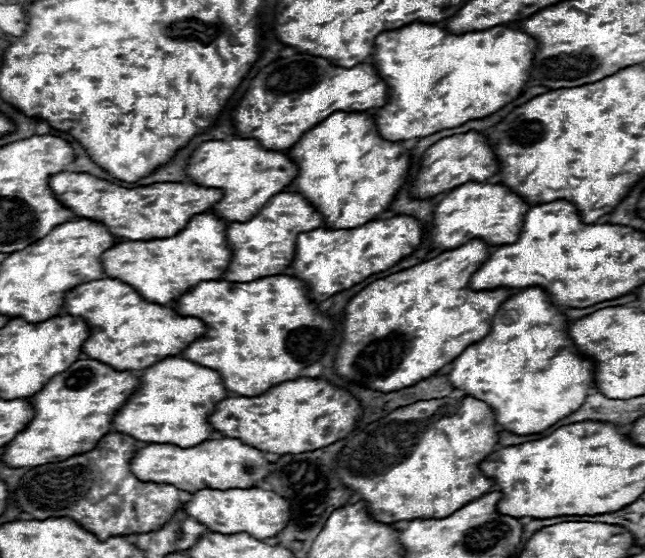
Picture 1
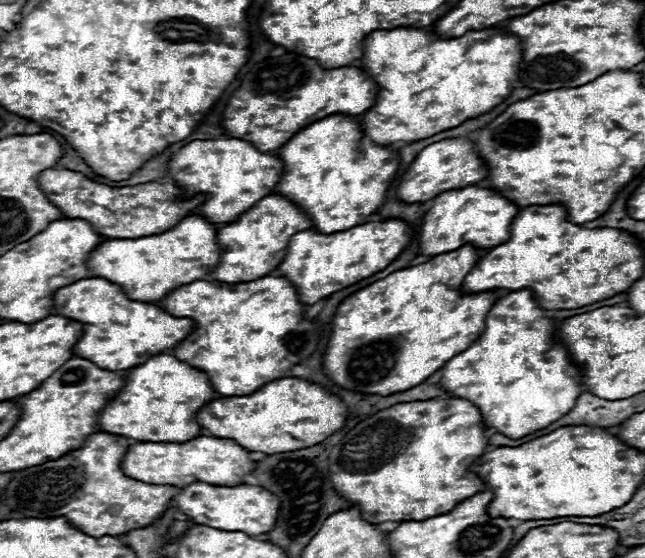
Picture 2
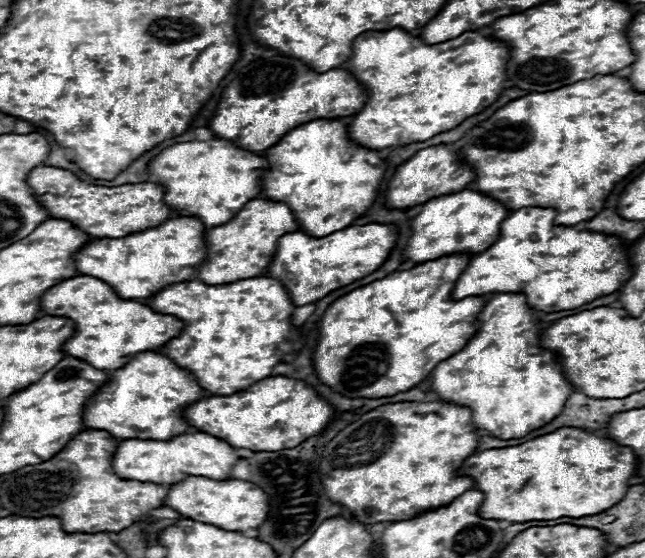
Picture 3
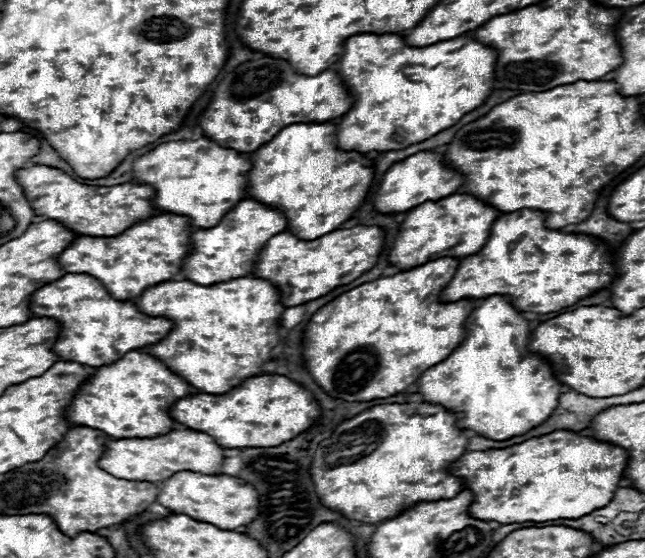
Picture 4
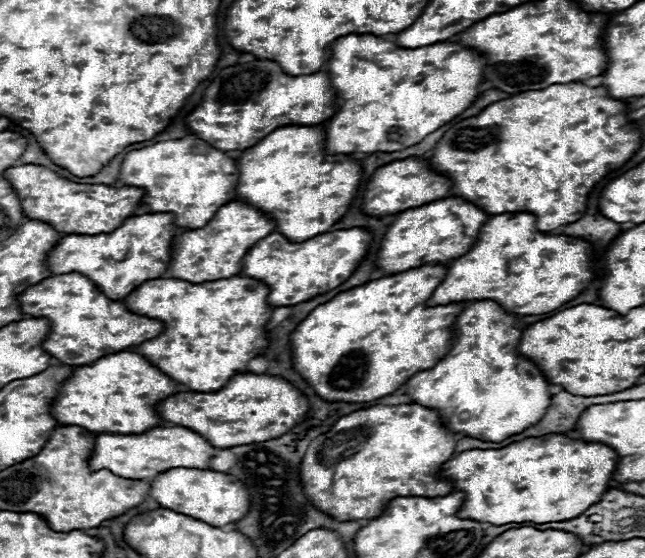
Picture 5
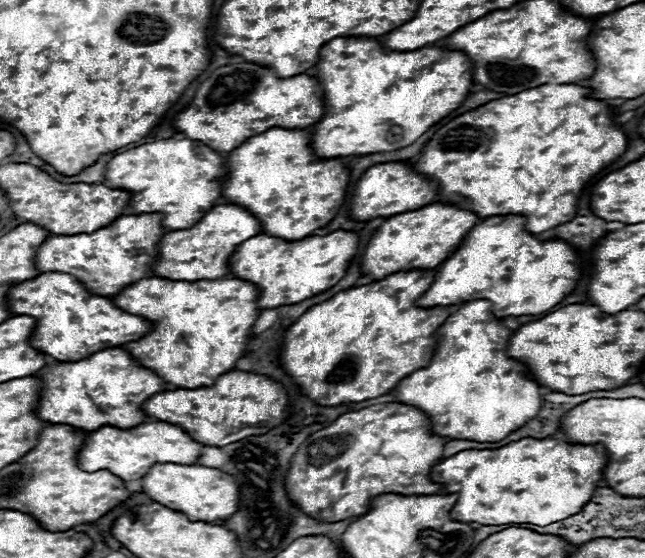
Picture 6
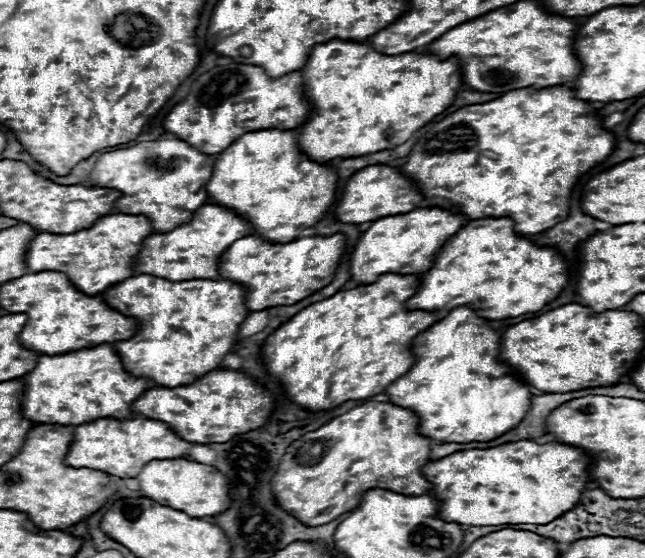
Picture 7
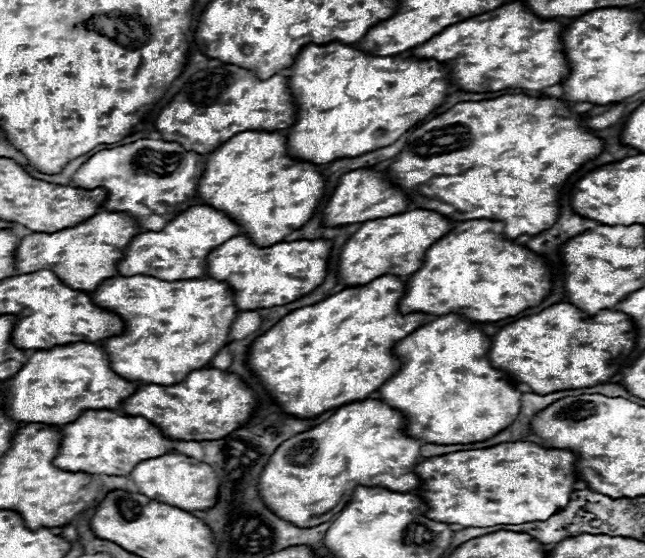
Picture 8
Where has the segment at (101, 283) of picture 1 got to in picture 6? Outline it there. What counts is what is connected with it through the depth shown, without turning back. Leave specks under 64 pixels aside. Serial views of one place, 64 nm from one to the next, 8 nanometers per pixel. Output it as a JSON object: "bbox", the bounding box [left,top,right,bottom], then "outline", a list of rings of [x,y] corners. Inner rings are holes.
{"bbox":[8,272,152,362],"outline":[[[44,272],[34,280],[10,288],[8,304],[14,314],[32,316],[38,322],[32,346],[60,362],[78,362],[78,358],[90,358],[90,354],[106,346],[120,348],[128,342],[138,342],[142,334],[150,334],[152,330],[144,318],[120,310],[106,296],[90,294],[78,278],[64,272]]]}

